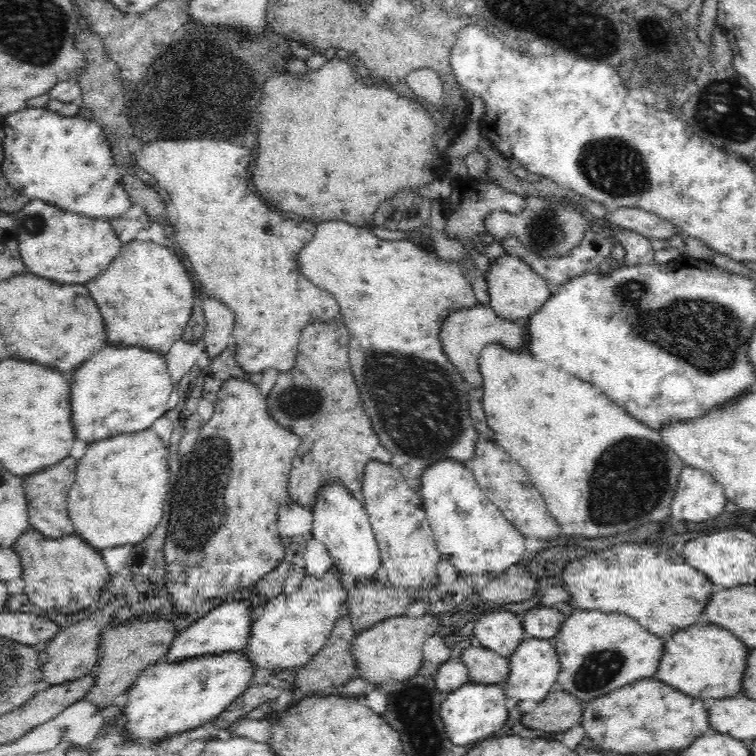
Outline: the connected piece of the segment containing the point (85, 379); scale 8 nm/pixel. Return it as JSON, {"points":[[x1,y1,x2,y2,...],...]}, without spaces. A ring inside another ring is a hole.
{"points":[[106,346,88,358,74,374,72,380,72,424,76,436,84,442,94,442,118,433,132,433,146,430,156,418,168,412,168,398,175,384,170,380,166,360,158,352,150,352,138,346,114,348],[112,414,128,416,114,418,114,426,106,424]]}

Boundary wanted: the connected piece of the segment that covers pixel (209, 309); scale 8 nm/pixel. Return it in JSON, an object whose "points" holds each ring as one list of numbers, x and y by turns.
{"points":[[204,300,202,306,204,310,206,326,203,334,206,353,212,360,215,356,222,354,226,347,233,341,231,334,235,325,234,314,228,310,220,300]]}

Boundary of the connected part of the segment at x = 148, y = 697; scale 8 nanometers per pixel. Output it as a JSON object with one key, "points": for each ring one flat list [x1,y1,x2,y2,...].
{"points":[[244,651,203,654,183,661,161,659,155,665,146,667,127,691,127,699,121,702,125,707,124,714,129,742,132,739,148,743,156,742,164,737,176,736,176,734,182,734,187,730,206,724,222,712,228,711,232,701,248,688,254,672,254,665]]}

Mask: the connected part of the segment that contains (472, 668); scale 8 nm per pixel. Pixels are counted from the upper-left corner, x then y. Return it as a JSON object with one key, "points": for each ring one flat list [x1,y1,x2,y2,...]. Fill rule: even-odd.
{"points":[[486,647,466,648,459,659,467,666,470,682,502,684,509,675,509,661]]}

